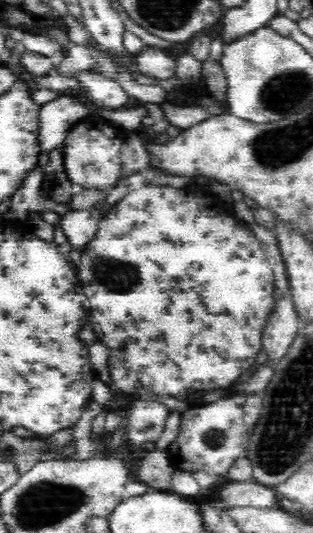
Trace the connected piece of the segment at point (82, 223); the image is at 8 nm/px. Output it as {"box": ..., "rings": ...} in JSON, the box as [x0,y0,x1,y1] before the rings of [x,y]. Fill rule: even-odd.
{"box":[60,206,103,248],"rings":[[[94,206],[82,210],[68,210],[60,220],[61,228],[70,244],[76,248],[84,248],[95,236],[98,223],[103,214]]]}

